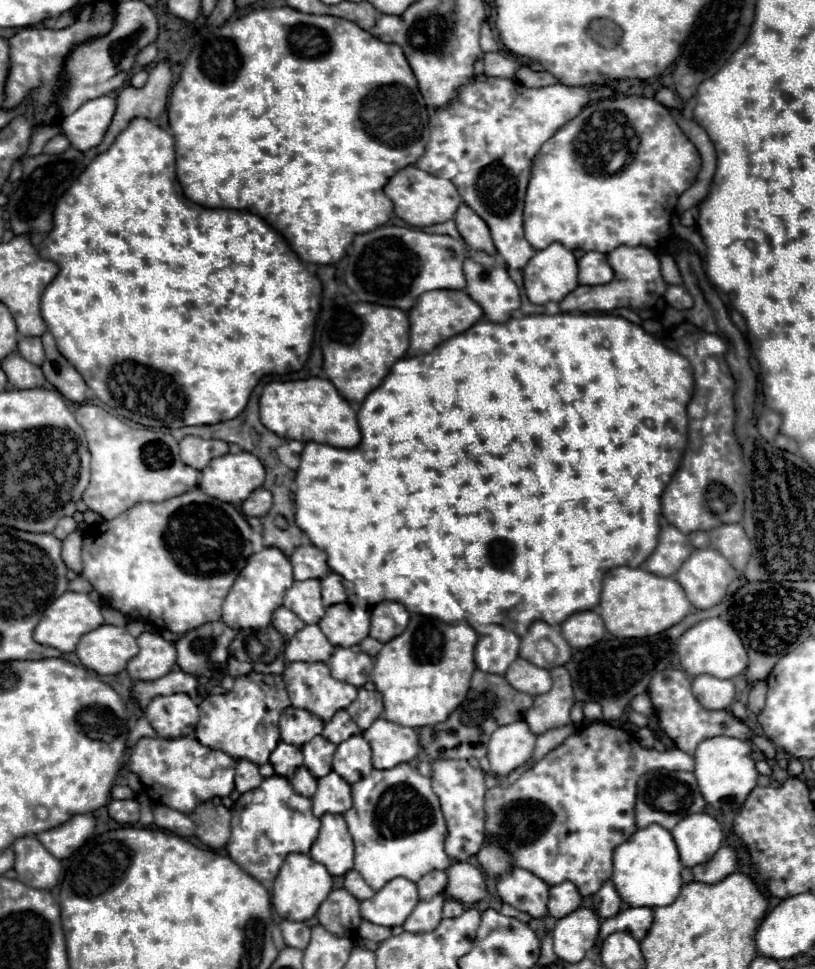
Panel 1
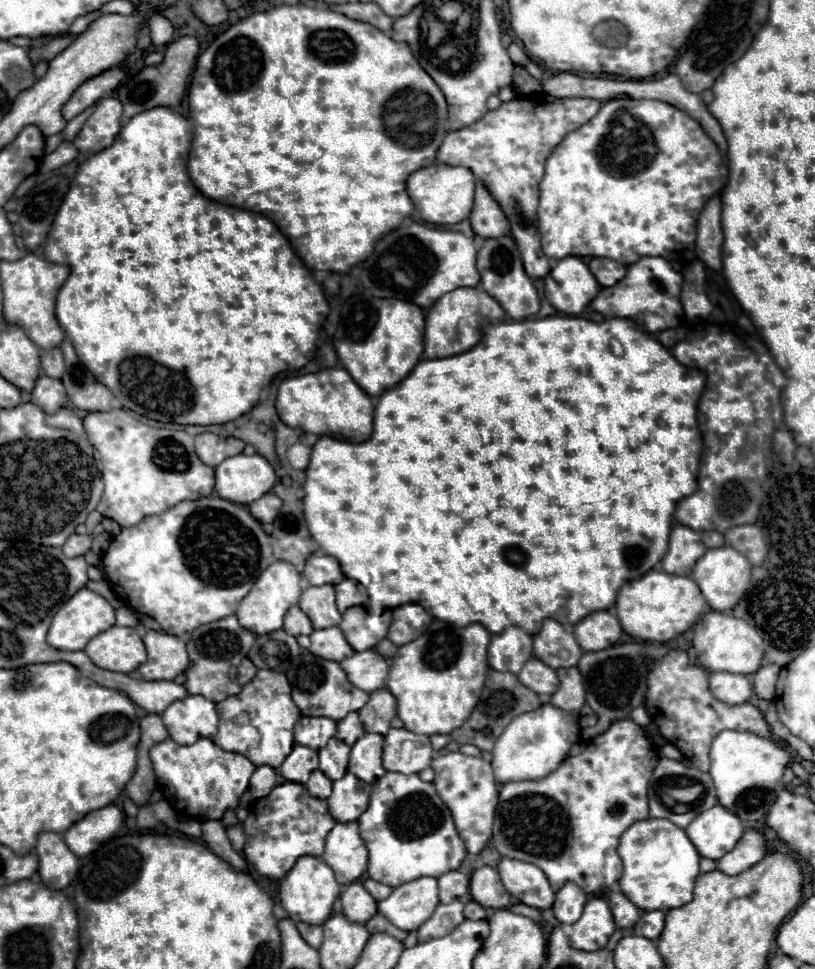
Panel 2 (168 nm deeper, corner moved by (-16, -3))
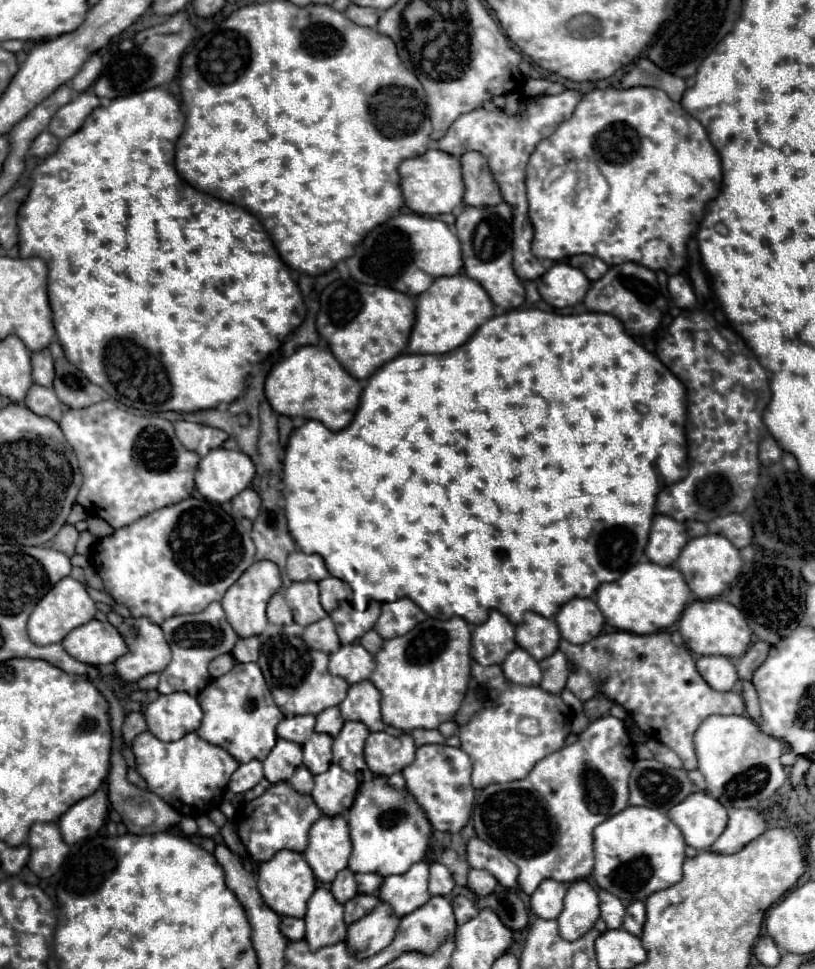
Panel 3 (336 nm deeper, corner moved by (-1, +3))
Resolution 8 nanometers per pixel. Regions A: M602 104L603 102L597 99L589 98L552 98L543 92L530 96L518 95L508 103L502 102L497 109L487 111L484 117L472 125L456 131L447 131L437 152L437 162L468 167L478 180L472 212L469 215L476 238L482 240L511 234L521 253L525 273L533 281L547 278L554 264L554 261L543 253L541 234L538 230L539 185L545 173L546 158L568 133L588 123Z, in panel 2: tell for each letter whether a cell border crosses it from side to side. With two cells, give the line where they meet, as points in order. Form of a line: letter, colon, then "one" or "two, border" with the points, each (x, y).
A: two, border (478, 181), (483, 184), (503, 210), (511, 233)

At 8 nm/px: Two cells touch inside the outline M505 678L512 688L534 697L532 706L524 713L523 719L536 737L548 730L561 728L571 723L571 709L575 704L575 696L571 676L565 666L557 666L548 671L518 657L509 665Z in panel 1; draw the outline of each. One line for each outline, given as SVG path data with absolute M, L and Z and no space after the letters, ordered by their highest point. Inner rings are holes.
M522 657L512 661L505 672L505 678L512 688L533 697L549 692L553 684L548 670L538 667Z
M557 666L549 672L553 680L549 692L534 697L532 706L524 713L523 719L536 737L548 730L570 724L571 709L575 704L568 669L565 666Z

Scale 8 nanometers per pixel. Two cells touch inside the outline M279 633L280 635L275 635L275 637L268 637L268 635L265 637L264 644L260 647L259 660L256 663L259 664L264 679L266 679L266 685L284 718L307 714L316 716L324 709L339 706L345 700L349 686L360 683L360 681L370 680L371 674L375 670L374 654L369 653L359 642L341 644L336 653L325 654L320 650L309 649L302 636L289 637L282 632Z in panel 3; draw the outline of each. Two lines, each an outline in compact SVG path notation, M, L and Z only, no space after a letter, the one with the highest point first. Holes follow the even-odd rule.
M282 632L275 637L265 637L260 647L259 664L266 685L284 718L296 715L319 715L324 709L339 706L349 692L345 679L333 676L328 670L328 654L309 649L302 636L287 636Z
M359 642L341 644L340 649L328 657L329 673L345 679L349 685L370 680L376 666L374 654Z

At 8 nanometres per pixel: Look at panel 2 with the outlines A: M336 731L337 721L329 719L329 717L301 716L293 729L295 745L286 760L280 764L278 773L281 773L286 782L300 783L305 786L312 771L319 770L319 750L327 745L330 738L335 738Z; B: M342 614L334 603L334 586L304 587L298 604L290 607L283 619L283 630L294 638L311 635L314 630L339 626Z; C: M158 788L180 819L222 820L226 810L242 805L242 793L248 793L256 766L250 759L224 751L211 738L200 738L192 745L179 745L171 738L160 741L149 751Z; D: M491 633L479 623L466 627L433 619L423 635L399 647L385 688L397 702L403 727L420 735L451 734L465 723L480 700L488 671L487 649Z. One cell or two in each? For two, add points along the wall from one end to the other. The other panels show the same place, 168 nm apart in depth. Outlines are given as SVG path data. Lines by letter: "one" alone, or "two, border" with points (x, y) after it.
A: two, border (295, 744), (304, 744), (318, 751)
B: two, border (297, 604), (307, 616), (314, 629)
C: one
D: one

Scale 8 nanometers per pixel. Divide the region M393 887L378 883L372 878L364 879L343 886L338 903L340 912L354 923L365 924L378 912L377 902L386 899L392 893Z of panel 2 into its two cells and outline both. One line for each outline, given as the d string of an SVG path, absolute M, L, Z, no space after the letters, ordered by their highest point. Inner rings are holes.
M364 877L362 882L366 891L368 891L368 893L370 893L370 895L372 895L377 902L386 899L388 896L390 896L393 890L393 887L384 885L384 883L378 883L372 878Z
M362 880L343 886L338 898L339 905L341 901L340 912L354 923L365 924L378 912L377 901L366 891Z

